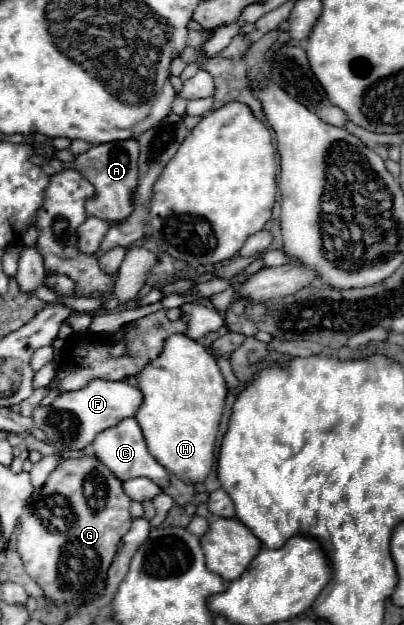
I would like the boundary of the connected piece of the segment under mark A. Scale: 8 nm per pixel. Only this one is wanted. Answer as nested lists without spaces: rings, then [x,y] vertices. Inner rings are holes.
[[[124,140],[118,144],[98,144],[74,160],[74,168],[94,186],[94,196],[86,200],[86,214],[106,220],[110,224],[122,224],[134,210],[134,190],[138,188],[138,142]]]

